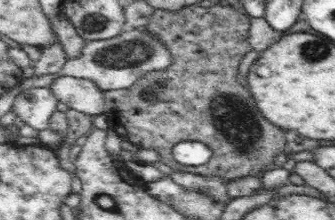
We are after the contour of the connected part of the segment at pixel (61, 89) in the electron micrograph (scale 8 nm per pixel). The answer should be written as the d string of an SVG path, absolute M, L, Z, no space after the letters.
M60 76L50 84L49 90L69 109L88 116L101 115L106 111L105 92L92 80Z

